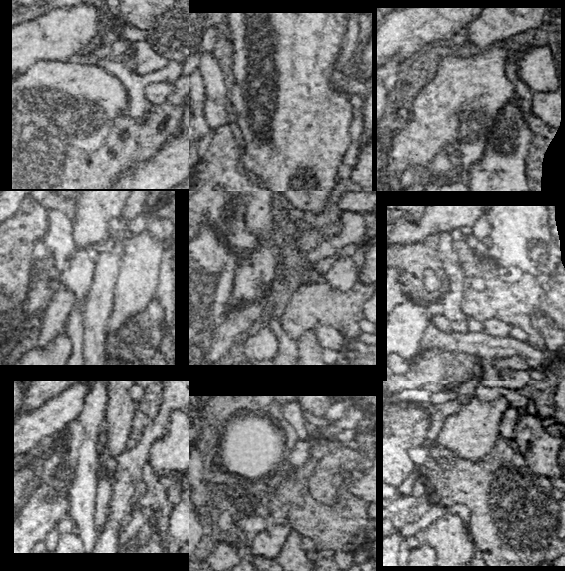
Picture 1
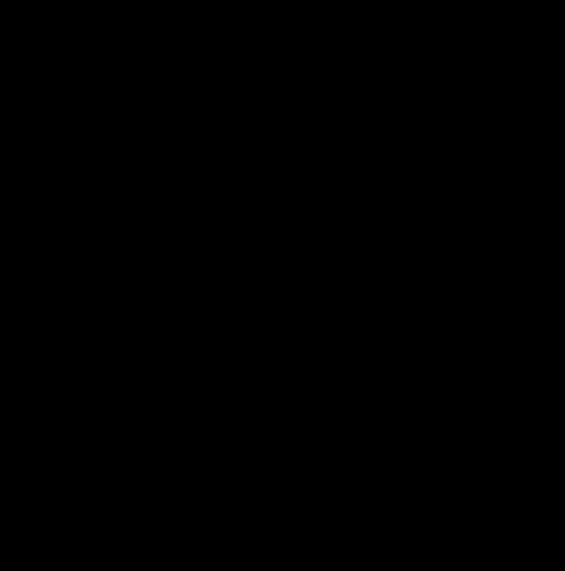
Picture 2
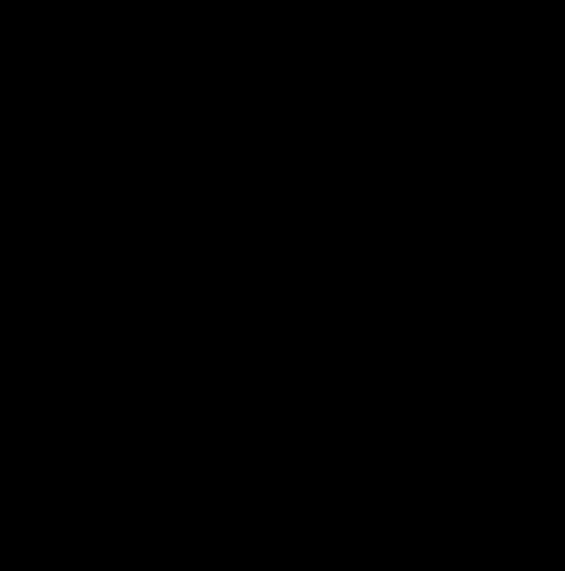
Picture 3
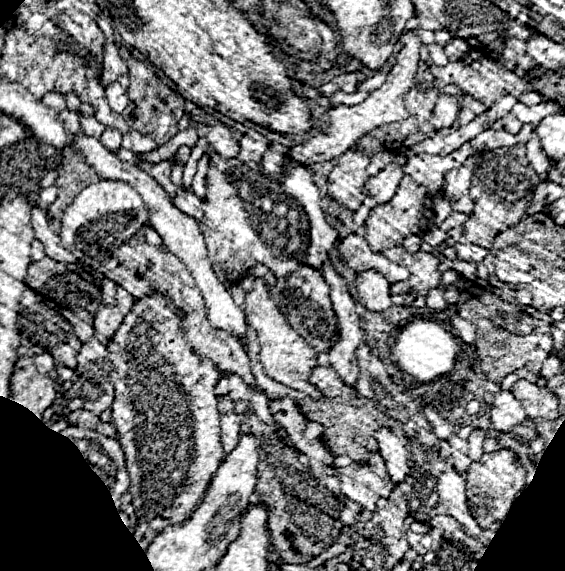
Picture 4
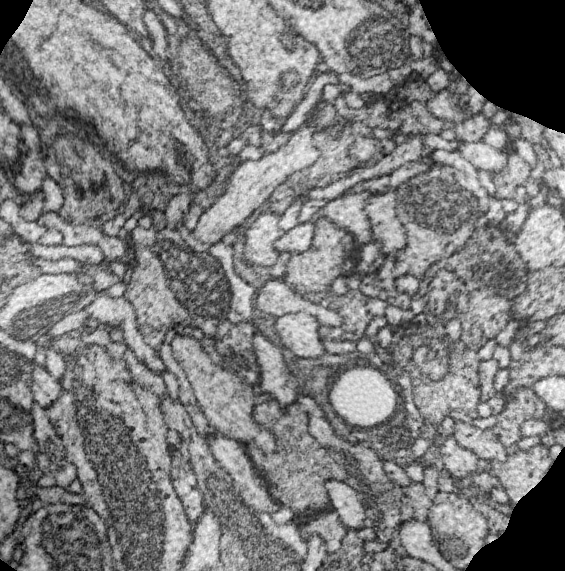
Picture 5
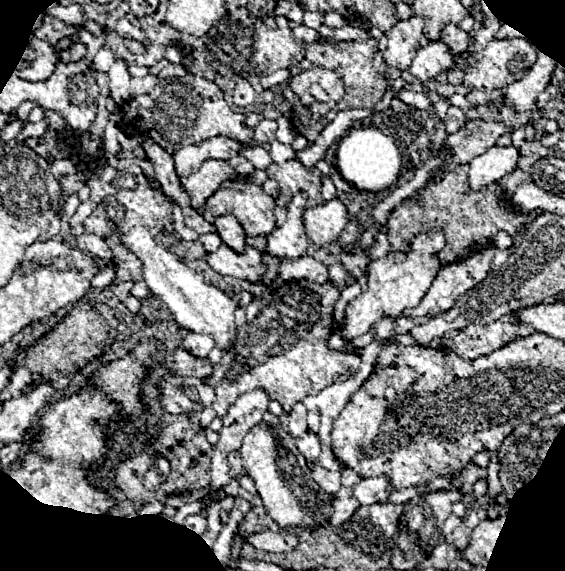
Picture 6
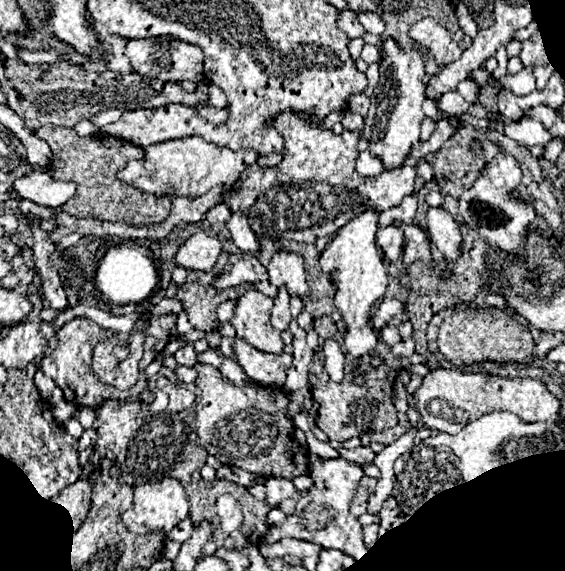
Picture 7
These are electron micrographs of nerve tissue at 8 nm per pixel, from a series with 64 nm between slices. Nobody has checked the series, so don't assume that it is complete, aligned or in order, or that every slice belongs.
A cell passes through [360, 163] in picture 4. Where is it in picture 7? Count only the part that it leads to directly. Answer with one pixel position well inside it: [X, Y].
[285, 268]

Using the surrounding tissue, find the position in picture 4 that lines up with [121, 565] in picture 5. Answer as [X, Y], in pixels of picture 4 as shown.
[138, 489]

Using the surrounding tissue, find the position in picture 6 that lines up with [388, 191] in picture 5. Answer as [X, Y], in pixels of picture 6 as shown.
[169, 154]

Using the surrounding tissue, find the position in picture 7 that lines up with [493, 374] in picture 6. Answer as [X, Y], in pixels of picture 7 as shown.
[184, 24]

